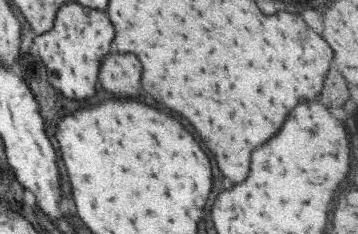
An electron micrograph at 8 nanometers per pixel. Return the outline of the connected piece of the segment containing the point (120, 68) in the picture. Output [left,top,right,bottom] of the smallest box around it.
[99,53,141,97]

